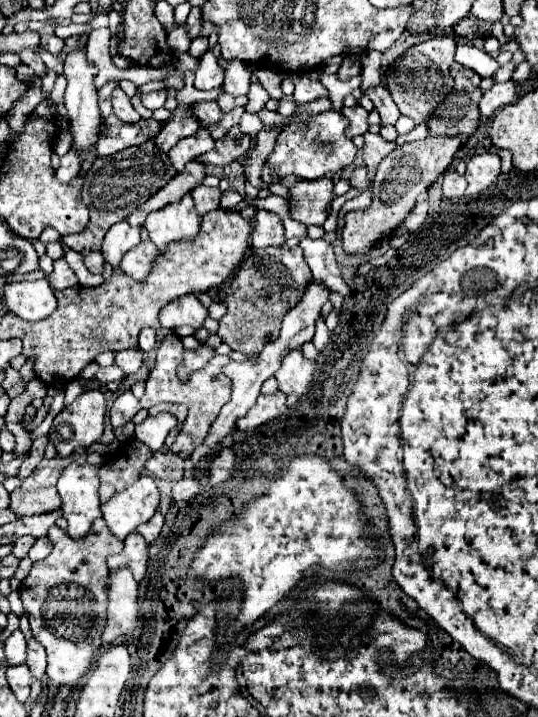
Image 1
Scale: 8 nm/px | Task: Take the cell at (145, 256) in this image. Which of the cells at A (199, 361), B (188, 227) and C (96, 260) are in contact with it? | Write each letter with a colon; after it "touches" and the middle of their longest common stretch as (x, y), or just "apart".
A: apart
B: touches (154, 245)
C: apart

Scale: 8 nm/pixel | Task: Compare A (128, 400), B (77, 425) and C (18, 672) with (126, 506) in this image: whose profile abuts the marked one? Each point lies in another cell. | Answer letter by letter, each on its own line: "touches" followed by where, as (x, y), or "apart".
A: apart
B: apart
C: apart

